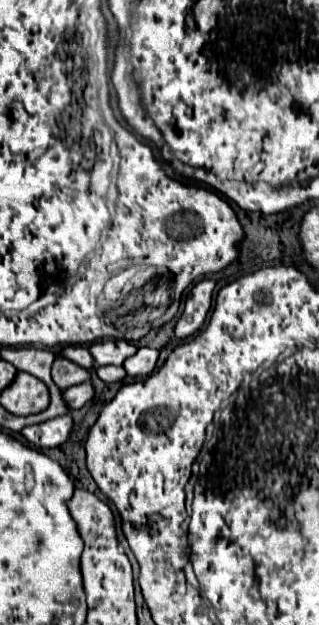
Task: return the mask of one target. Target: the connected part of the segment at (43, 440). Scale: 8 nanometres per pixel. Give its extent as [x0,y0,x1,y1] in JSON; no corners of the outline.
[20,414,72,448]

